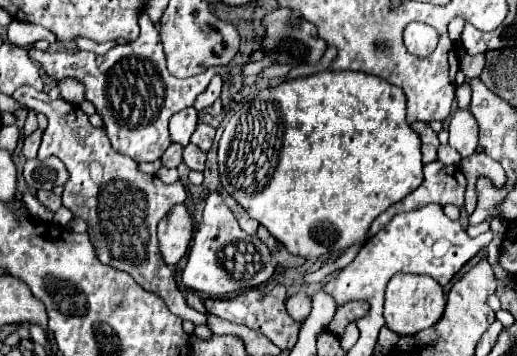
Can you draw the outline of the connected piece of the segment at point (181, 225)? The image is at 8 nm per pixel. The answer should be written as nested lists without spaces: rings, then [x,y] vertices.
[[[176,205],[158,223],[160,255],[166,265],[176,265],[184,255],[192,239],[192,219],[186,205]]]

